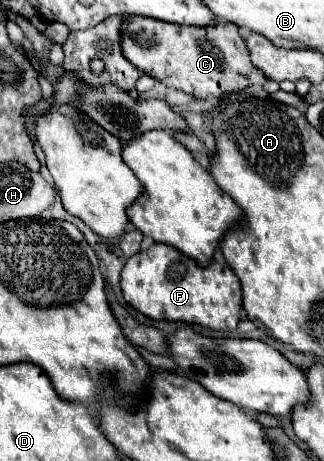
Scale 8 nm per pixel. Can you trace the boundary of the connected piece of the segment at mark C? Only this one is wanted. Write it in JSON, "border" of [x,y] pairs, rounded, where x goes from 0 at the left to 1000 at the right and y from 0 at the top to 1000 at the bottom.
{"border":[[[392,35],[373,52],[373,104],[380,121],[392,121],[417,148],[435,148],[435,156],[485,169],[509,187],[565,195],[602,213],[738,200],[775,182],[818,178],[818,161],[775,139],[762,100],[738,78],[731,56],[713,48],[559,56],[454,35]]]}

